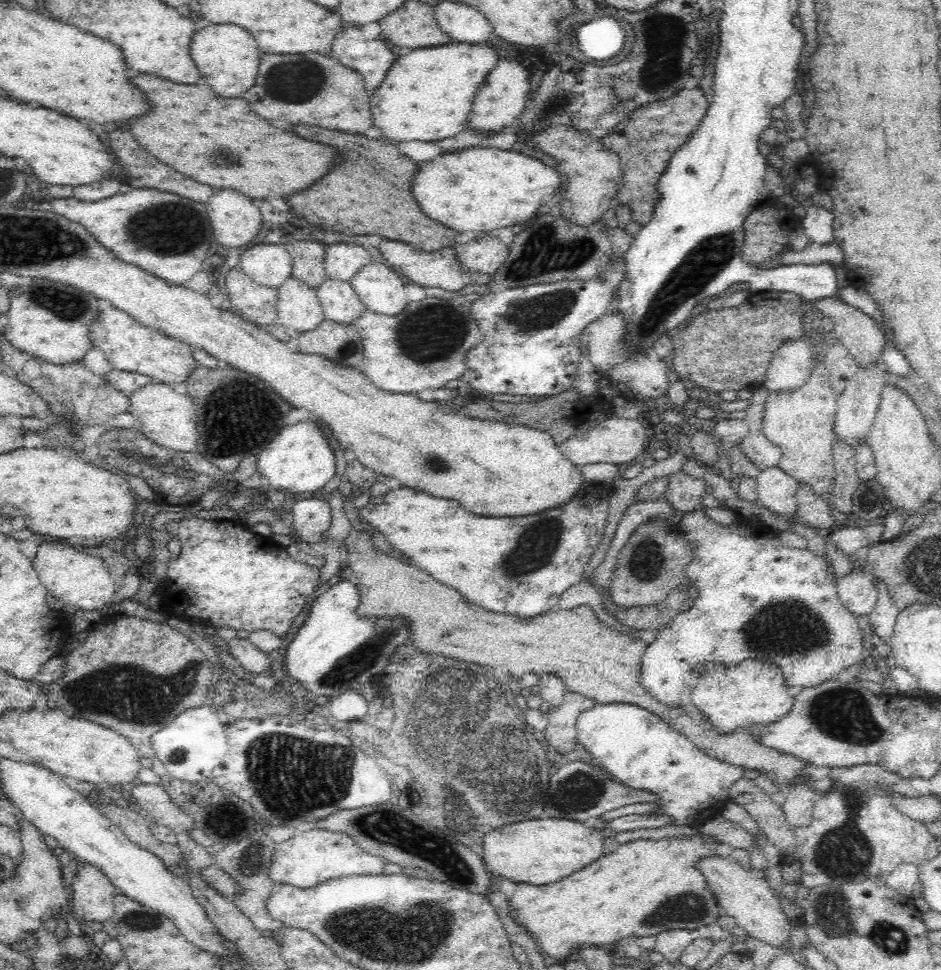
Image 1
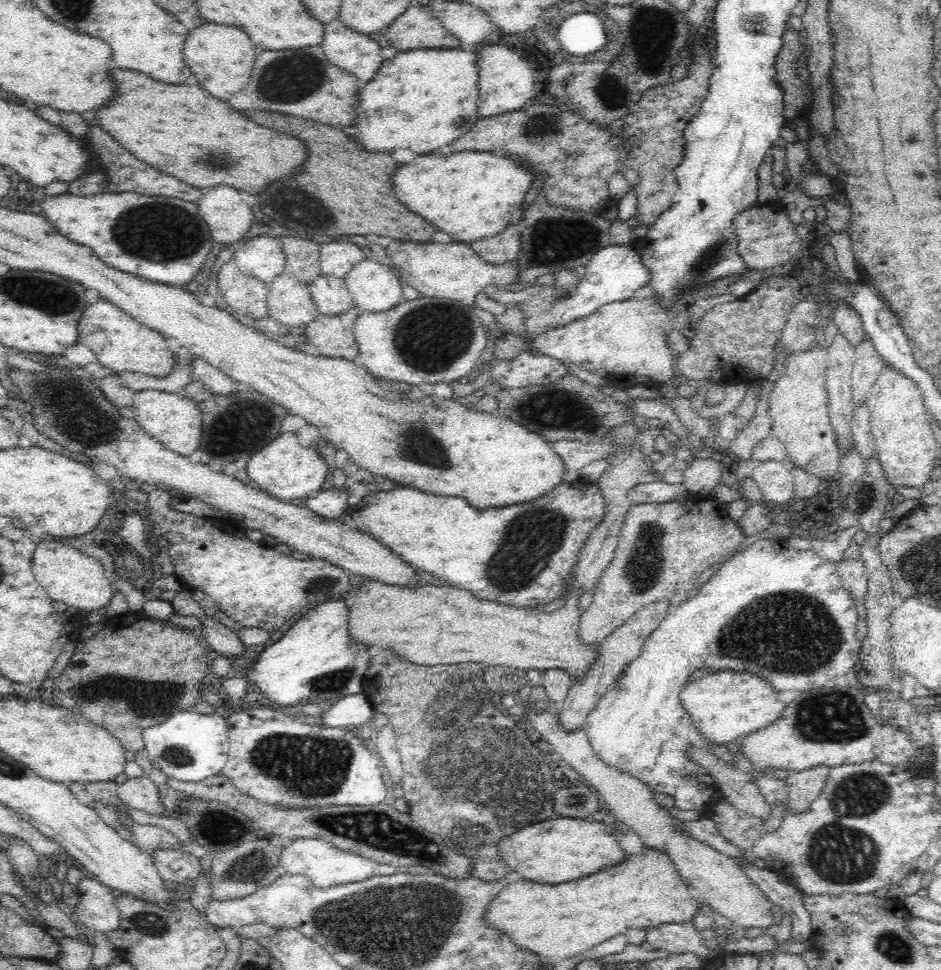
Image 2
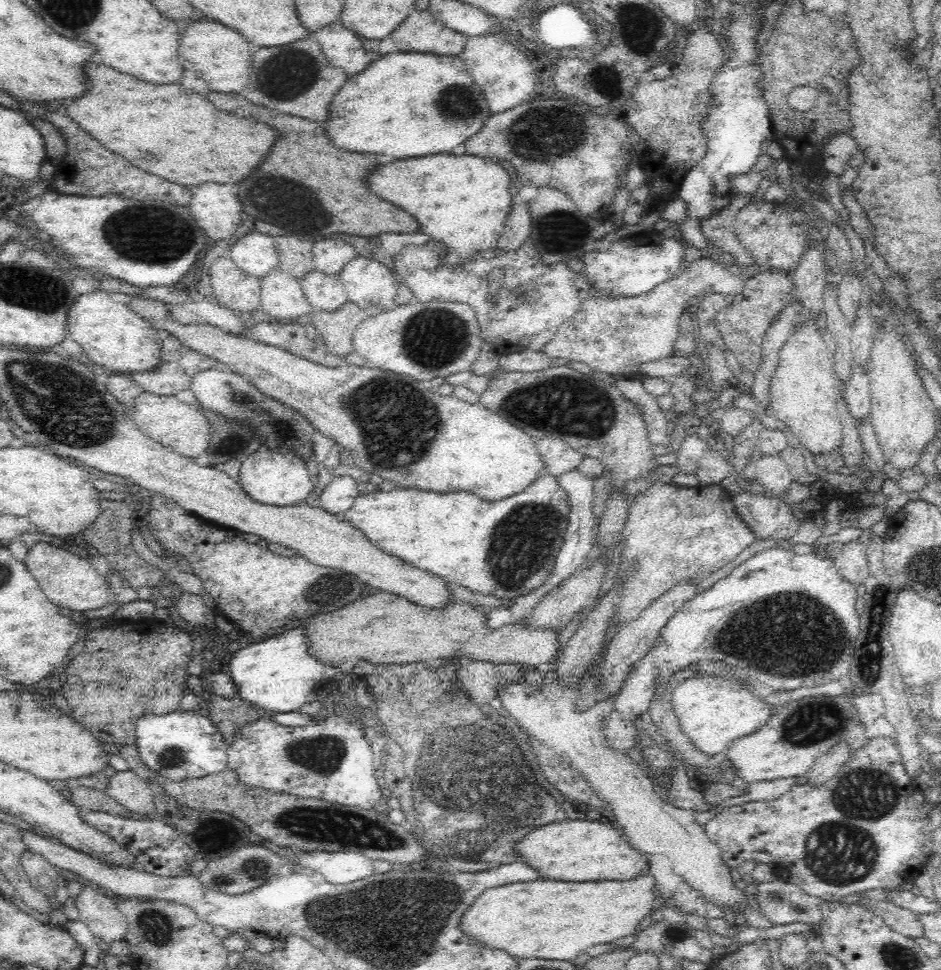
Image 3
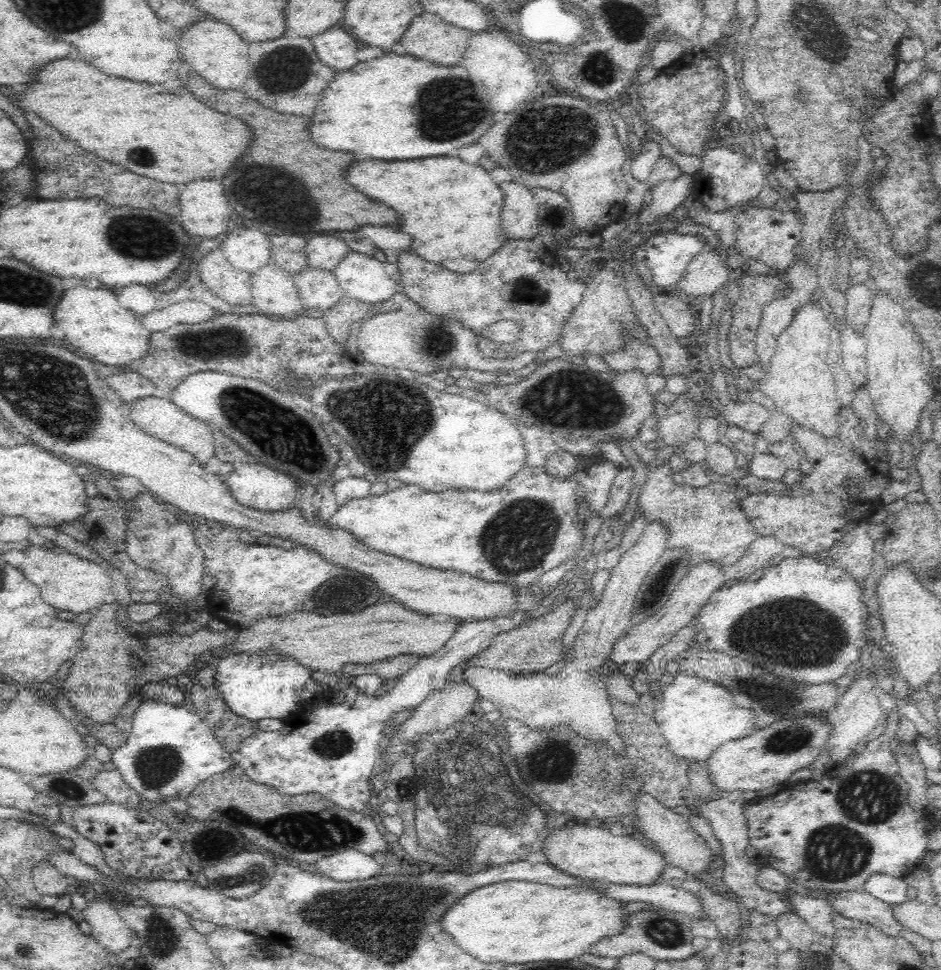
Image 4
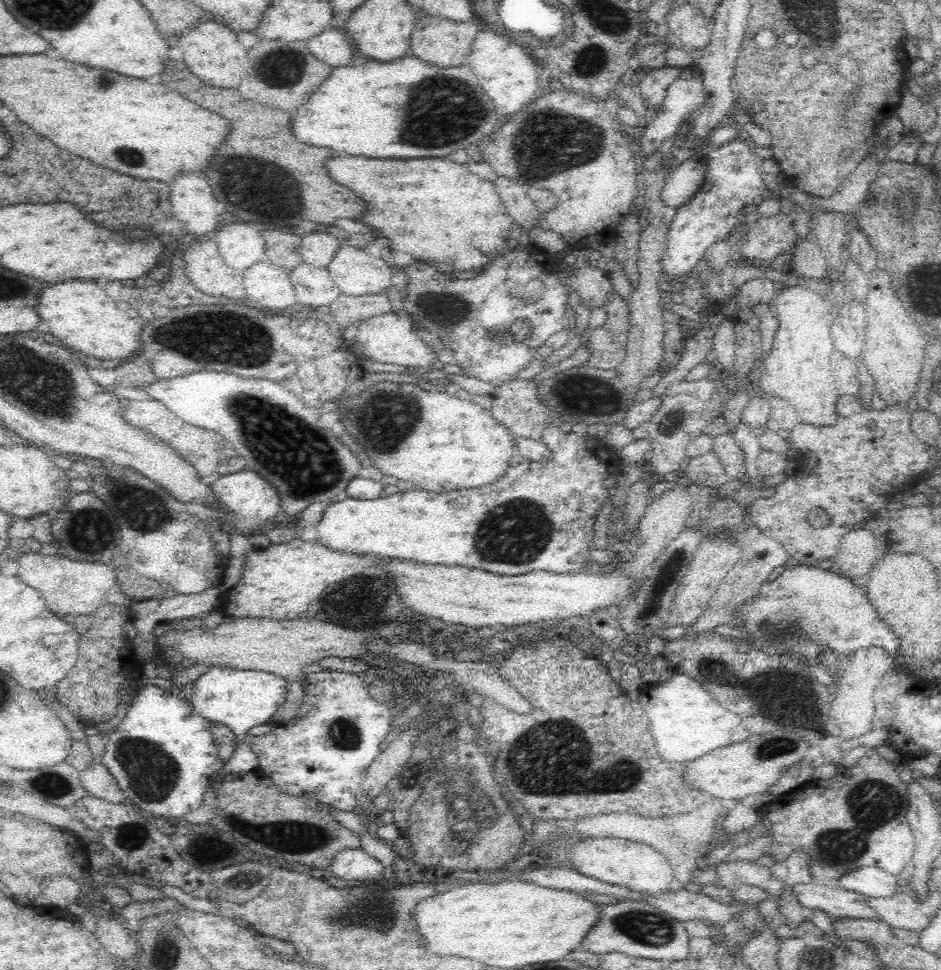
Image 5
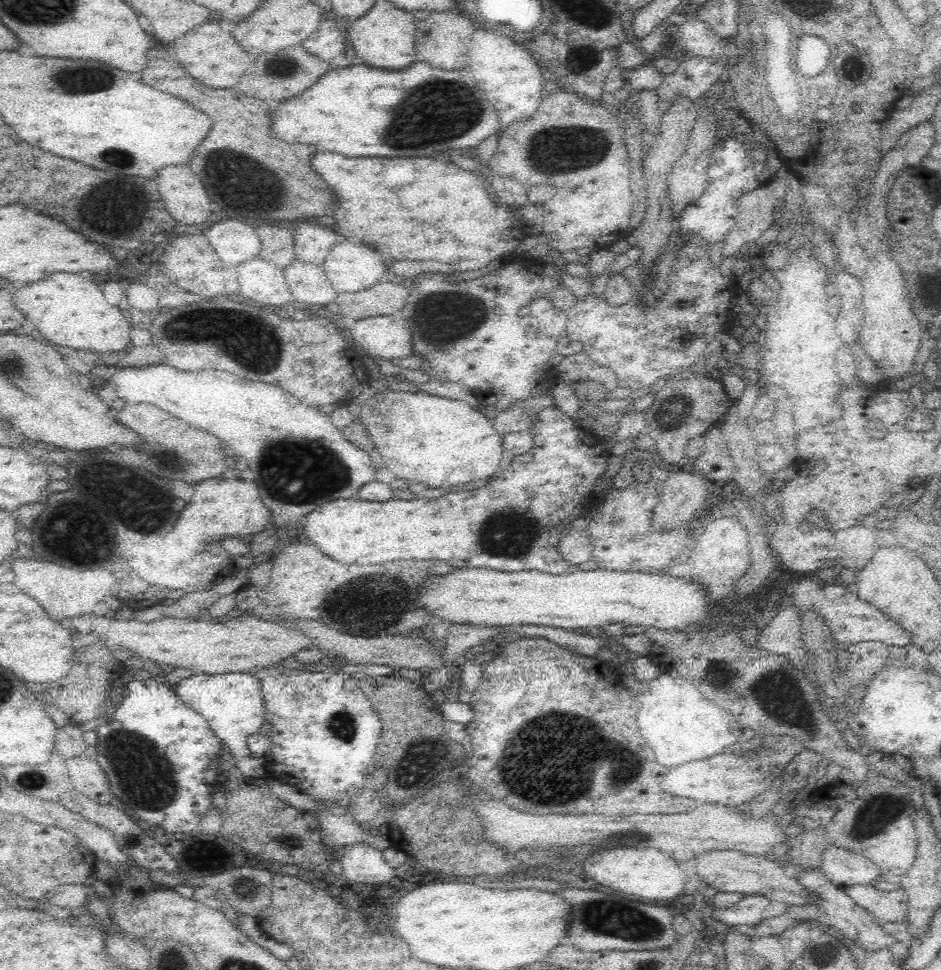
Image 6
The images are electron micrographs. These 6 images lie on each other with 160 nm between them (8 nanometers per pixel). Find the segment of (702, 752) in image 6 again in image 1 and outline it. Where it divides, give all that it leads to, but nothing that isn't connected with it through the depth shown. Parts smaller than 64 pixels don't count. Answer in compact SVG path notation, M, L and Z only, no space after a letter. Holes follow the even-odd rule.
M746 660L736 664L711 666L699 672L698 684L690 690L690 708L704 715L711 728L730 734L754 724L771 725L783 718L793 706L782 672L770 662Z

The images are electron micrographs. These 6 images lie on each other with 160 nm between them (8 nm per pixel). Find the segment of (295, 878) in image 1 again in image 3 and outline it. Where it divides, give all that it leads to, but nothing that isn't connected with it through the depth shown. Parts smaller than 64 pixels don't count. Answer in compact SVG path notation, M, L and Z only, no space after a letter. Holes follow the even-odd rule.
M312 851L300 854L298 864L320 872L330 884L348 884L360 878L370 876L372 859L358 852L322 852Z

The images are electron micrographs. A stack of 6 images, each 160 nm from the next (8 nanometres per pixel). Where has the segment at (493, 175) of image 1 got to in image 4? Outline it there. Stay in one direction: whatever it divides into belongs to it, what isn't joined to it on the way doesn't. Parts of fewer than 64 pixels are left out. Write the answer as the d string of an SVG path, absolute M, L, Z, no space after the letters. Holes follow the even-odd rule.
M424 158L410 162L382 162L382 160L360 160L348 166L346 180L362 194L390 206L400 214L402 232L412 236L410 250L428 262L448 269L456 277L466 276L481 262L492 256L509 240L502 231L502 202L504 194L492 182L490 174L480 166L468 166L460 158Z

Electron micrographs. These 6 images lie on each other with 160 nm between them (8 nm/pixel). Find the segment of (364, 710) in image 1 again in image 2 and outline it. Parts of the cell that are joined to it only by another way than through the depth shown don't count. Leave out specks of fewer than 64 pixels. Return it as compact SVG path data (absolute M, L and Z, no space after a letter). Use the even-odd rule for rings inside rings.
M362 692L360 694L351 694L331 702L329 708L324 710L322 719L316 722L316 725L330 728L364 728L364 726L373 718L374 708L371 700L366 698Z

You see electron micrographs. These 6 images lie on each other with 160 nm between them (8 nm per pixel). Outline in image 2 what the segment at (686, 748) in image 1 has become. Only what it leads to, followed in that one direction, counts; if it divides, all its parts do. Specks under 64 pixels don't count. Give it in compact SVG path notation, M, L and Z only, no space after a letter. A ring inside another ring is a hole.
M785 539L759 540L747 547L744 552L737 554L736 557L728 562L724 562L720 570L715 572L711 579L702 584L699 593L695 597L689 597L683 603L678 604L672 614L667 614L666 618L656 627L656 630L650 634L650 637L644 642L641 654L638 658L632 660L622 672L622 676L616 680L615 684L606 692L605 696L598 702L595 710L588 714L588 718L583 722L583 728L587 730L590 744L593 746L595 753L608 765L614 769L630 773L634 778L644 782L648 787L653 789L654 793L664 793L675 800L676 808L680 810L700 810L710 816L713 807L724 799L722 791L716 785L716 780L708 775L708 772L701 768L700 765L692 763L692 759L686 757L686 746L697 746L704 748L717 755L720 760L733 764L734 754L726 751L724 745L714 747L708 743L708 739L700 737L700 733L694 730L692 719L684 711L680 703L680 690L687 684L688 676L695 670L701 670L703 667L710 672L716 671L736 671L748 672L762 678L766 683L777 692L781 690L794 690L796 692L806 692L820 687L832 684L835 679L844 677L854 667L857 656L861 648L861 642L856 637L856 626L862 615L860 607L854 604L854 597L846 589L841 581L840 575L836 572L836 563L828 561L817 555L812 549L798 551L787 546Z

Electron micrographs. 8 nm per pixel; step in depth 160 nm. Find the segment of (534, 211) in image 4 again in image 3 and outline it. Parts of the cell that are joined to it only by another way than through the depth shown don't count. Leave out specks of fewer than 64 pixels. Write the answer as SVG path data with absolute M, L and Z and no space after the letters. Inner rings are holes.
M529 202L514 204L510 208L508 222L504 224L503 232L498 239L496 248L510 252L520 248L529 239L532 228L532 215L530 215Z

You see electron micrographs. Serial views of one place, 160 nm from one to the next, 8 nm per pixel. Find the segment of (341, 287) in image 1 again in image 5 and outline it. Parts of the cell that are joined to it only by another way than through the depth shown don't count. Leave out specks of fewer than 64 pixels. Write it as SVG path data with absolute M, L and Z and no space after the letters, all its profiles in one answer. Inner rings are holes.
M302 262L289 270L288 275L300 304L326 310L322 306L329 307L341 294L327 268L312 268L308 263Z

